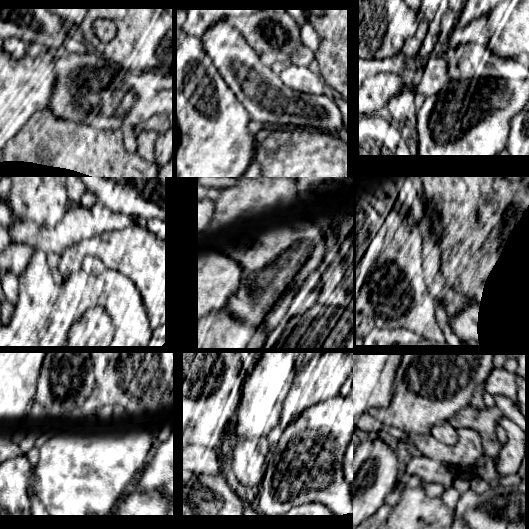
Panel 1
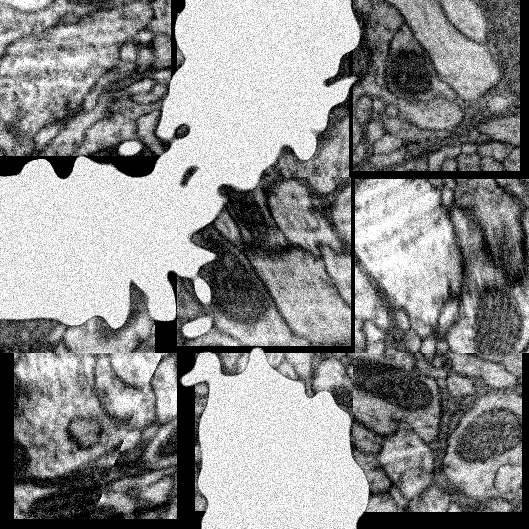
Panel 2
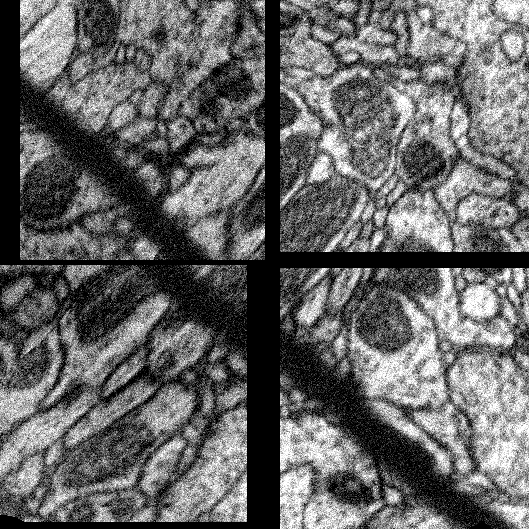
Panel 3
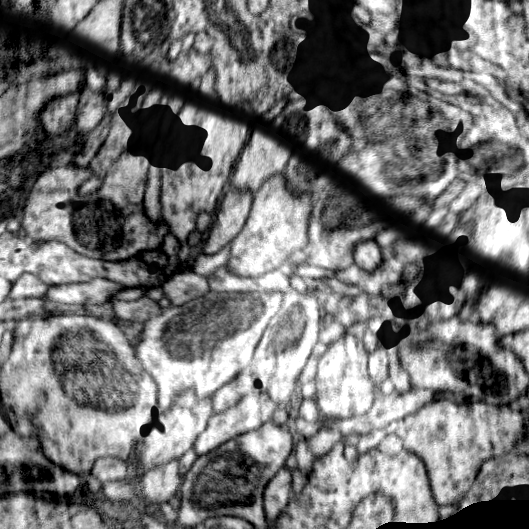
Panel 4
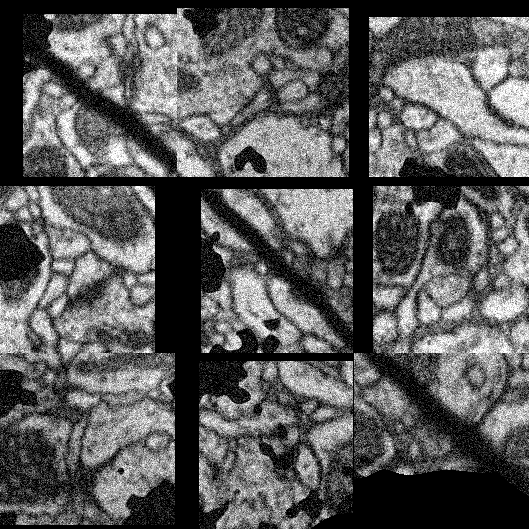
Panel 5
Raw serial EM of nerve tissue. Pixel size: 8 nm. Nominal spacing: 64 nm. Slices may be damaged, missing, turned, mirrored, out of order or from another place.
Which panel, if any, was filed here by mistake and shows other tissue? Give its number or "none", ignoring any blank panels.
none

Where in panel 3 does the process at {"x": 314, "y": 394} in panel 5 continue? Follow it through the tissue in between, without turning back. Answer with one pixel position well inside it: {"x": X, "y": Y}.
{"x": 108, "y": 410}

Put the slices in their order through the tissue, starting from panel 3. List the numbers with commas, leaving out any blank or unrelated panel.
3, 4, 1, 2, 5

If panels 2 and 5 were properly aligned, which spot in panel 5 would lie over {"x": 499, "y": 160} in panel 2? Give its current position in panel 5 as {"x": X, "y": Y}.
{"x": 418, "y": 132}

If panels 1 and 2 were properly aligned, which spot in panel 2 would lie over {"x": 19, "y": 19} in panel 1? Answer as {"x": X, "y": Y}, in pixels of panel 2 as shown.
{"x": 163, "y": 458}

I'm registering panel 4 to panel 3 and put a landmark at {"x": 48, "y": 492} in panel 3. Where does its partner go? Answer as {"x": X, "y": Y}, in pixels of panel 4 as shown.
{"x": 186, "y": 504}

